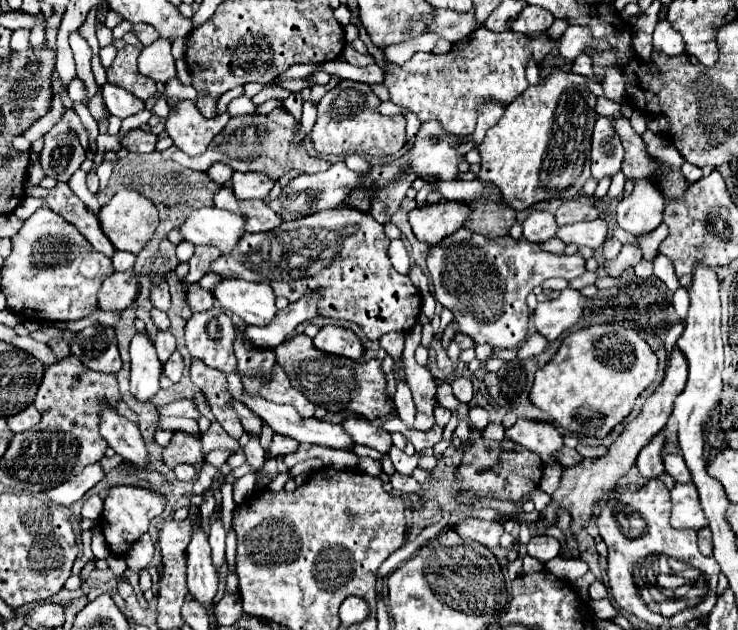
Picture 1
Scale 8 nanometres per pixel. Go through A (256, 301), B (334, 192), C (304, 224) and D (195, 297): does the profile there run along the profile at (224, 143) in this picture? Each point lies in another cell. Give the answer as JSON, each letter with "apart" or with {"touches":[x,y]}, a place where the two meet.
{"A":"apart","B":{"touches":[314,173]},"C":"apart","D":"apart"}

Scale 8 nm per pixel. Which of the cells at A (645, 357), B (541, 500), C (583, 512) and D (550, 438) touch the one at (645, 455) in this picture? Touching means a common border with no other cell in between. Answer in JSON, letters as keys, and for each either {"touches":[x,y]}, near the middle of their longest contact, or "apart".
{"A":"apart","B":"apart","C":{"touches":[646,445]},"D":"apart"}

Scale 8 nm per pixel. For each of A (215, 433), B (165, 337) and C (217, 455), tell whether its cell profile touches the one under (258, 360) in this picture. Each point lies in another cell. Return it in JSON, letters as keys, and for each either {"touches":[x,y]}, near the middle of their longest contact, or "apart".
{"A":"apart","B":"apart","C":"apart"}

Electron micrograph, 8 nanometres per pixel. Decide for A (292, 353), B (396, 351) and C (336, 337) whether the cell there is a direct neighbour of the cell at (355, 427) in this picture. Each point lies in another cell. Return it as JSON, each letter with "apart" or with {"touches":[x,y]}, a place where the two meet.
{"A":{"touches":[364,418]},"B":"apart","C":"apart"}

